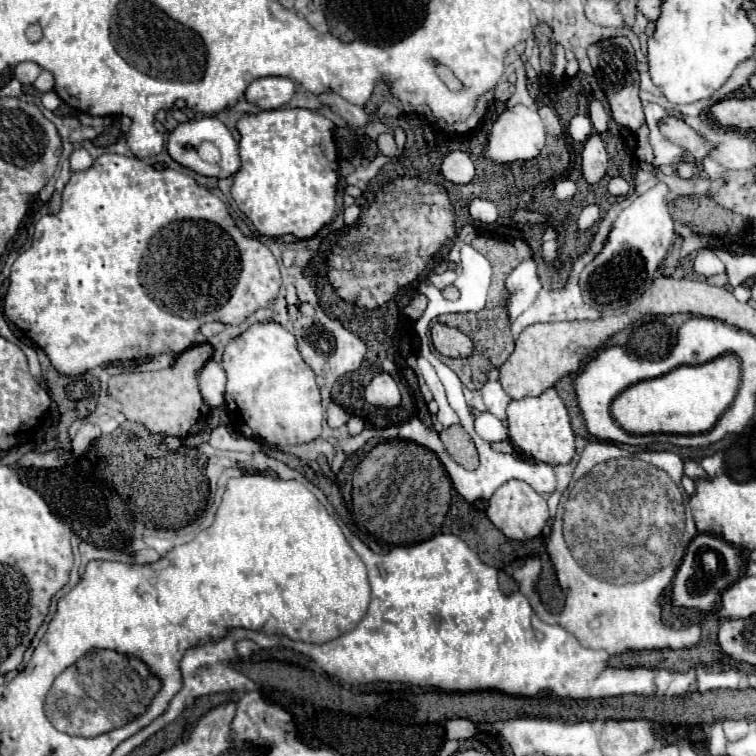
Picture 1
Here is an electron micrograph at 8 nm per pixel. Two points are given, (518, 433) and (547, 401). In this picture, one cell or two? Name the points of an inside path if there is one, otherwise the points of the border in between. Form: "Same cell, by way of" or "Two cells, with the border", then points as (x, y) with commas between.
Same cell, by way of (520, 424), (536, 420)

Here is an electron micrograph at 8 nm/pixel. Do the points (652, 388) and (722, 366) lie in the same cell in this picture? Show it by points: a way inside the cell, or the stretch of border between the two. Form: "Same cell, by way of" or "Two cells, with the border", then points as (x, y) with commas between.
Same cell, by way of (710, 387)

